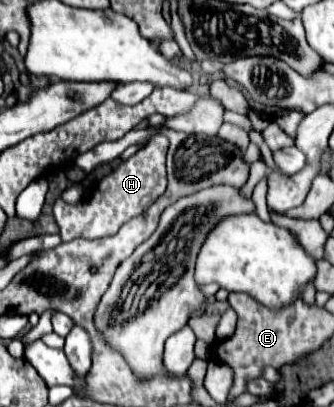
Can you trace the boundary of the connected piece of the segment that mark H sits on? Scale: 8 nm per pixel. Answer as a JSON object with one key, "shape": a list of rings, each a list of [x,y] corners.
{"shape":[[[155,135],[143,149],[123,161],[113,173],[103,177],[97,189],[83,197],[77,205],[69,205],[63,199],[57,199],[53,205],[53,215],[59,225],[59,235],[63,241],[71,241],[77,237],[83,239],[99,239],[109,237],[119,231],[119,227],[133,219],[137,213],[145,211],[161,193],[165,191],[165,153],[169,147],[169,139],[165,135]]]}

